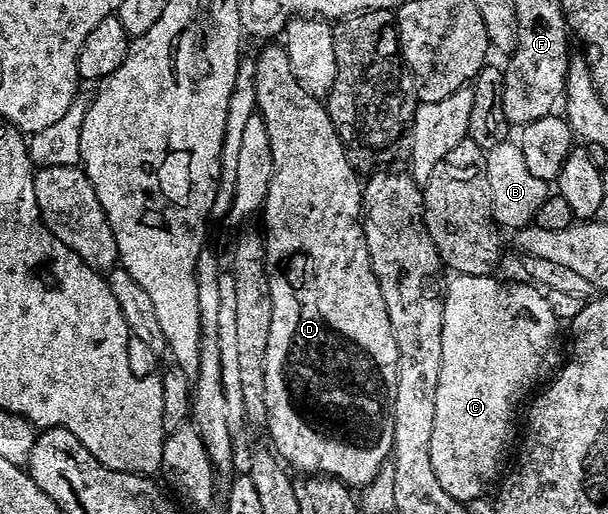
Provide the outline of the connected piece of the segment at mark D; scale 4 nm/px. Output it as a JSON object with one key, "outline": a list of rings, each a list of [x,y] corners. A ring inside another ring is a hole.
{"outline":[[[269,42],[266,44],[269,45],[267,45],[261,53],[256,53],[255,56],[257,61],[257,69],[255,70],[255,94],[257,95],[257,112],[265,120],[265,125],[267,126],[267,138],[271,138],[271,158],[273,159],[271,186],[265,195],[265,206],[263,209],[263,217],[265,216],[265,228],[263,227],[263,235],[265,237],[265,269],[269,275],[269,285],[271,286],[271,331],[270,337],[267,340],[267,362],[265,363],[265,401],[267,402],[268,416],[267,431],[269,431],[270,438],[273,439],[273,445],[271,445],[272,451],[276,453],[290,469],[298,468],[298,470],[301,471],[301,474],[332,476],[334,480],[341,480],[344,484],[350,486],[364,486],[370,484],[370,482],[381,473],[383,465],[390,459],[393,451],[393,403],[395,402],[395,386],[397,385],[397,379],[399,378],[399,346],[395,346],[395,330],[391,330],[391,318],[387,318],[387,302],[383,302],[383,290],[379,290],[379,282],[373,273],[373,263],[369,261],[369,251],[365,245],[365,233],[362,225],[359,223],[359,217],[363,212],[363,184],[359,179],[359,173],[349,165],[349,159],[345,153],[343,142],[339,138],[339,134],[335,130],[335,126],[329,117],[328,107],[326,107],[318,97],[307,94],[307,90],[303,90],[303,86],[299,86],[295,74],[291,74],[291,62],[287,58],[284,47],[277,42]]]}

